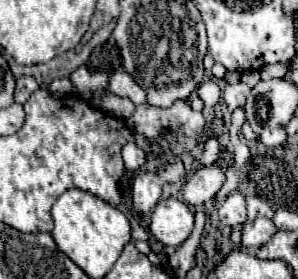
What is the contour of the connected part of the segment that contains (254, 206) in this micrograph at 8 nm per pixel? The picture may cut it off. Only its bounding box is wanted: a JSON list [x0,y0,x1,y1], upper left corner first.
[246,197,274,221]

